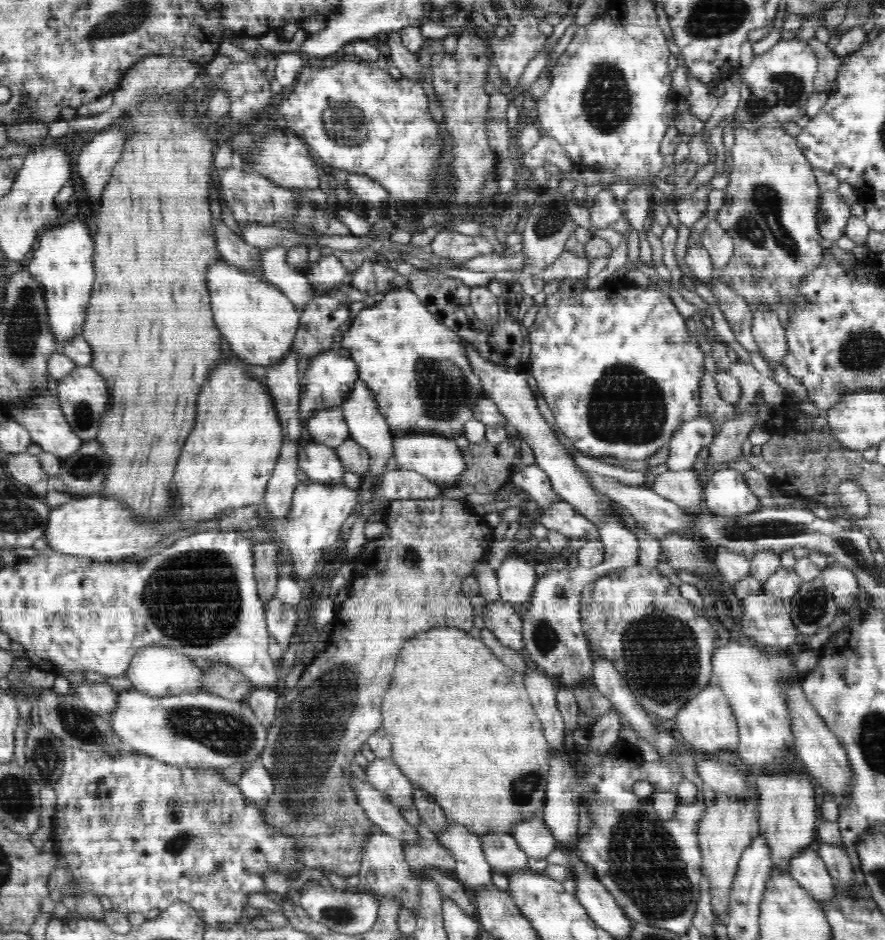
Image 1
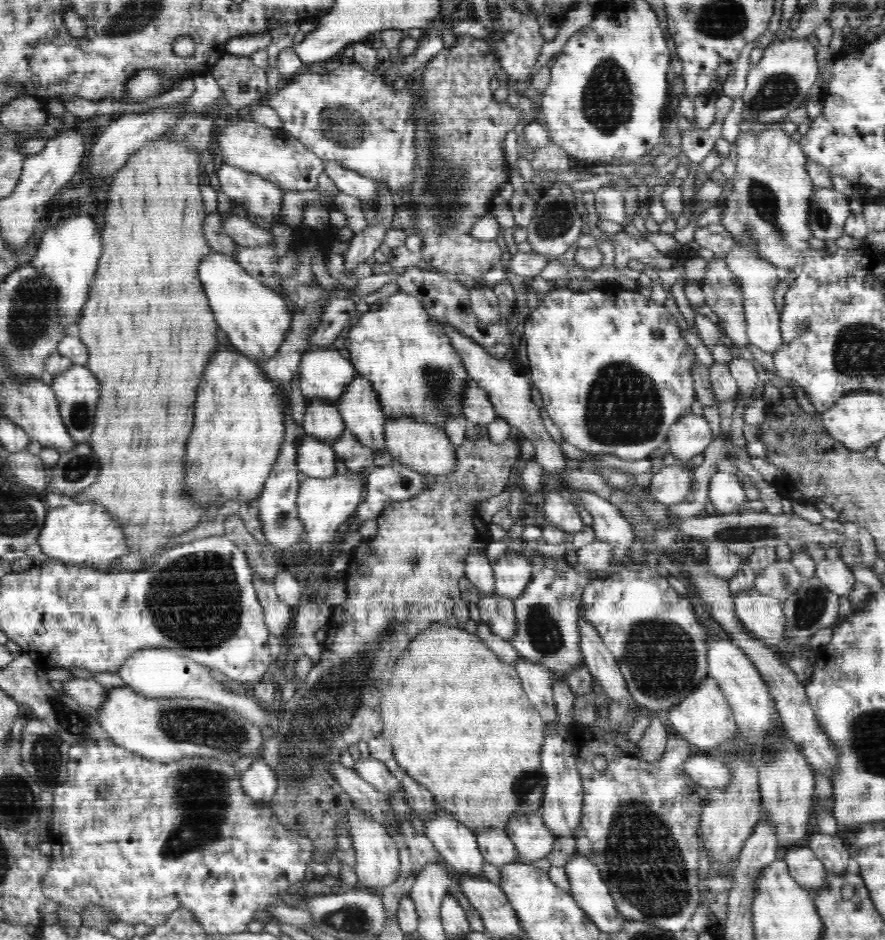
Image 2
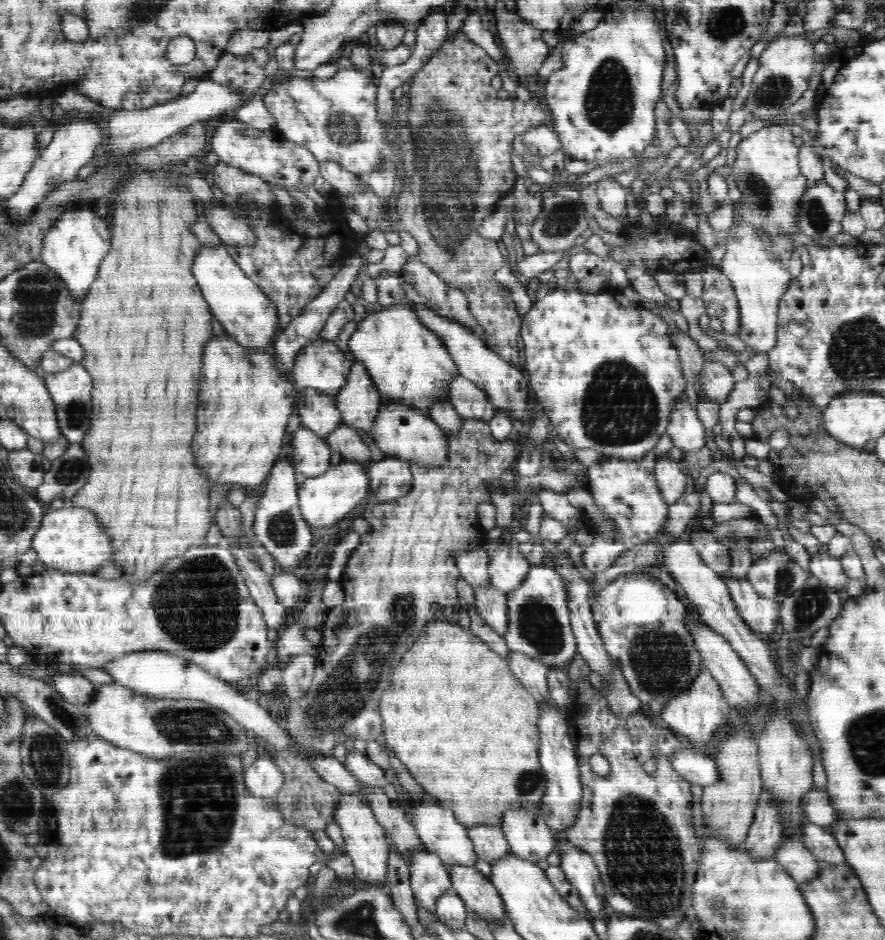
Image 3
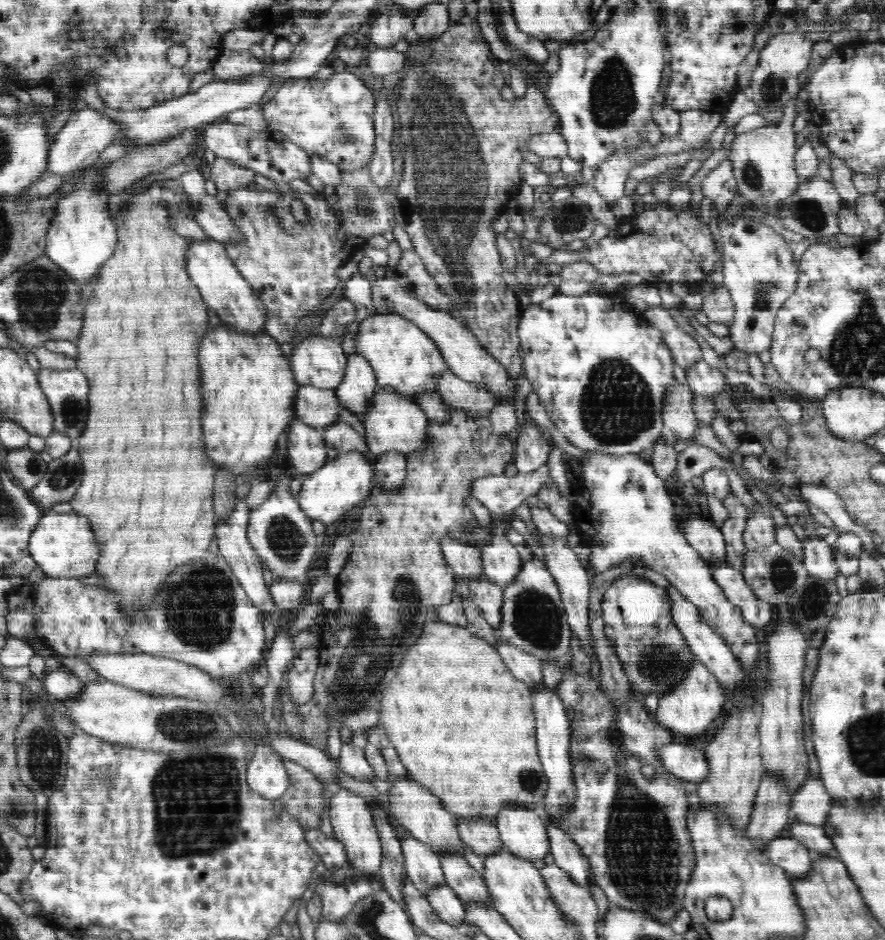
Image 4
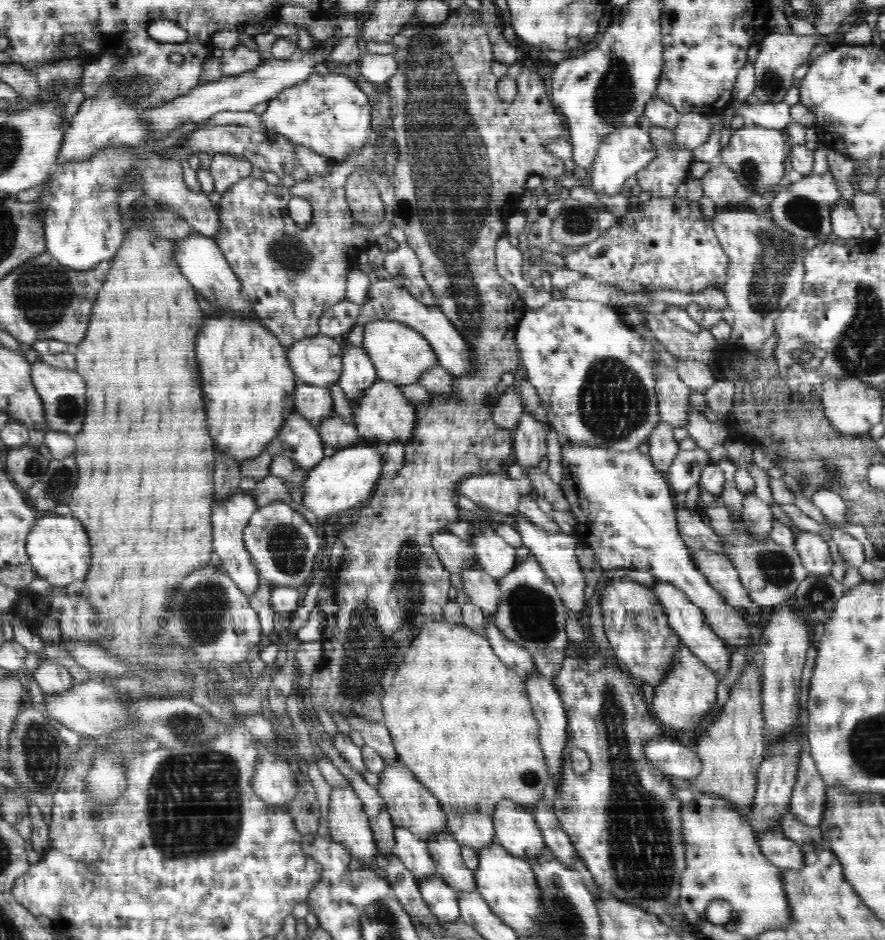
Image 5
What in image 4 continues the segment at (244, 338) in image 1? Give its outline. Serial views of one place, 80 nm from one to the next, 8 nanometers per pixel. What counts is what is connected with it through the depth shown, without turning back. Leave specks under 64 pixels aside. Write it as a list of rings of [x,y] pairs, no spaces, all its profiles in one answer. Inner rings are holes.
[[[213,239],[204,242],[193,241],[192,246],[185,252],[185,257],[188,276],[199,290],[203,301],[216,312],[222,323],[232,325],[234,329],[250,335],[264,333],[264,305],[259,295],[254,294],[246,279],[240,274],[222,243]]]

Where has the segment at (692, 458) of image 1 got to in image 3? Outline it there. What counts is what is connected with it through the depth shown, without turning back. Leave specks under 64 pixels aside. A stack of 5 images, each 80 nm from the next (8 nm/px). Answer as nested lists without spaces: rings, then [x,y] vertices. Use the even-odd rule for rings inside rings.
[[[682,395],[671,407],[666,433],[672,438],[674,447],[681,449],[684,454],[708,446],[706,427],[686,395]]]

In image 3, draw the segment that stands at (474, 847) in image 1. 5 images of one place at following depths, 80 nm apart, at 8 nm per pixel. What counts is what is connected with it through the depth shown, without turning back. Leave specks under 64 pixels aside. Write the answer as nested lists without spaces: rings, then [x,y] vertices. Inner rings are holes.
[[[399,789],[399,804],[407,815],[411,825],[419,834],[423,846],[433,853],[436,853],[445,863],[450,865],[462,865],[473,867],[478,858],[474,850],[472,841],[468,838],[466,826],[460,824],[455,817],[455,814],[450,809],[445,809],[438,804],[438,801],[430,795],[420,797],[412,797],[404,790]]]

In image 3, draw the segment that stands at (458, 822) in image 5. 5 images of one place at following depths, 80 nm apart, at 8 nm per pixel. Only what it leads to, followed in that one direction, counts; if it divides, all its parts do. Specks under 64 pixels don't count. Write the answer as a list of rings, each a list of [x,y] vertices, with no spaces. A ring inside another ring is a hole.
[[[478,825],[465,829],[478,858],[490,863],[512,854],[500,826]]]

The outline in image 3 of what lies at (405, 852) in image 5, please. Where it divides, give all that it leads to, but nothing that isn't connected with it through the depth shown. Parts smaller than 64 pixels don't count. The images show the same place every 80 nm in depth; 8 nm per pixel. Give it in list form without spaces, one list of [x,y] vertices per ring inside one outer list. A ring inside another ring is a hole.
[[[420,847],[413,850],[409,864],[410,884],[416,902],[435,914],[435,900],[451,888],[445,862],[436,853]]]

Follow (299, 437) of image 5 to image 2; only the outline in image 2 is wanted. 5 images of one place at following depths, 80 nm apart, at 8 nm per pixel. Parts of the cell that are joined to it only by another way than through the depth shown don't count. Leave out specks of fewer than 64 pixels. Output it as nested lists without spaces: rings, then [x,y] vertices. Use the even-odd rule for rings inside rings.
[[[302,433],[296,456],[299,472],[310,478],[332,478],[337,474],[337,460],[330,443]]]

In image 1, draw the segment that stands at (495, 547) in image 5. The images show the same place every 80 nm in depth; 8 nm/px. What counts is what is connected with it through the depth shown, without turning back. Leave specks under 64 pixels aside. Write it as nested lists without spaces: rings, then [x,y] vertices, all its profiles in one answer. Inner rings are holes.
[[[523,556],[506,557],[496,570],[496,577],[501,599],[512,604],[521,616],[529,605],[539,578],[535,574],[533,562]]]

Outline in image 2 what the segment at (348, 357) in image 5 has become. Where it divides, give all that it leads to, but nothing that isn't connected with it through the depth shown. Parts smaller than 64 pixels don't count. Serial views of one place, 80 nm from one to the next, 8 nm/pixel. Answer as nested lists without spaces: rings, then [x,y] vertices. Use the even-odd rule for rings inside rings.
[[[357,372],[334,405],[340,411],[346,429],[352,431],[363,446],[370,448],[374,454],[388,450],[384,445],[386,416],[378,393],[368,379]]]

